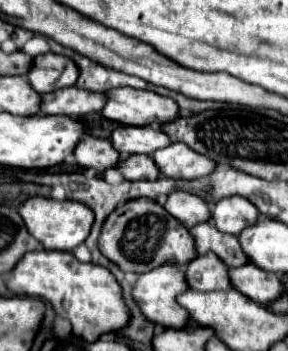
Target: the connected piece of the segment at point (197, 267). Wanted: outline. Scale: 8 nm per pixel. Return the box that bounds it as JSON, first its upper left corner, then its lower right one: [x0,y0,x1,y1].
[186,252,232,292]

